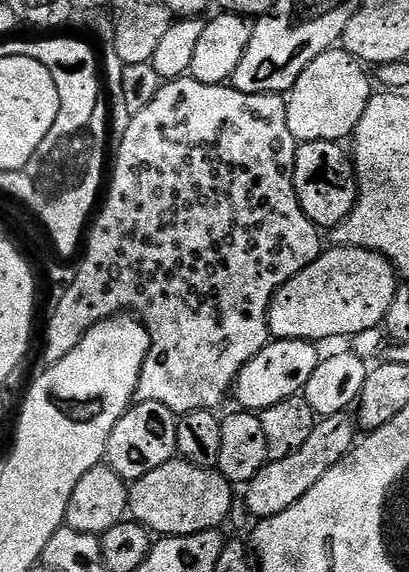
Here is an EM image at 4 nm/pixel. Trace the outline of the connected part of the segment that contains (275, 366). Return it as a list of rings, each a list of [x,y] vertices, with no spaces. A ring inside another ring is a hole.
[[[277,339],[242,368],[234,384],[234,399],[245,411],[259,413],[287,399],[297,398],[310,381],[310,373],[318,369],[322,352],[315,342],[306,339]]]

